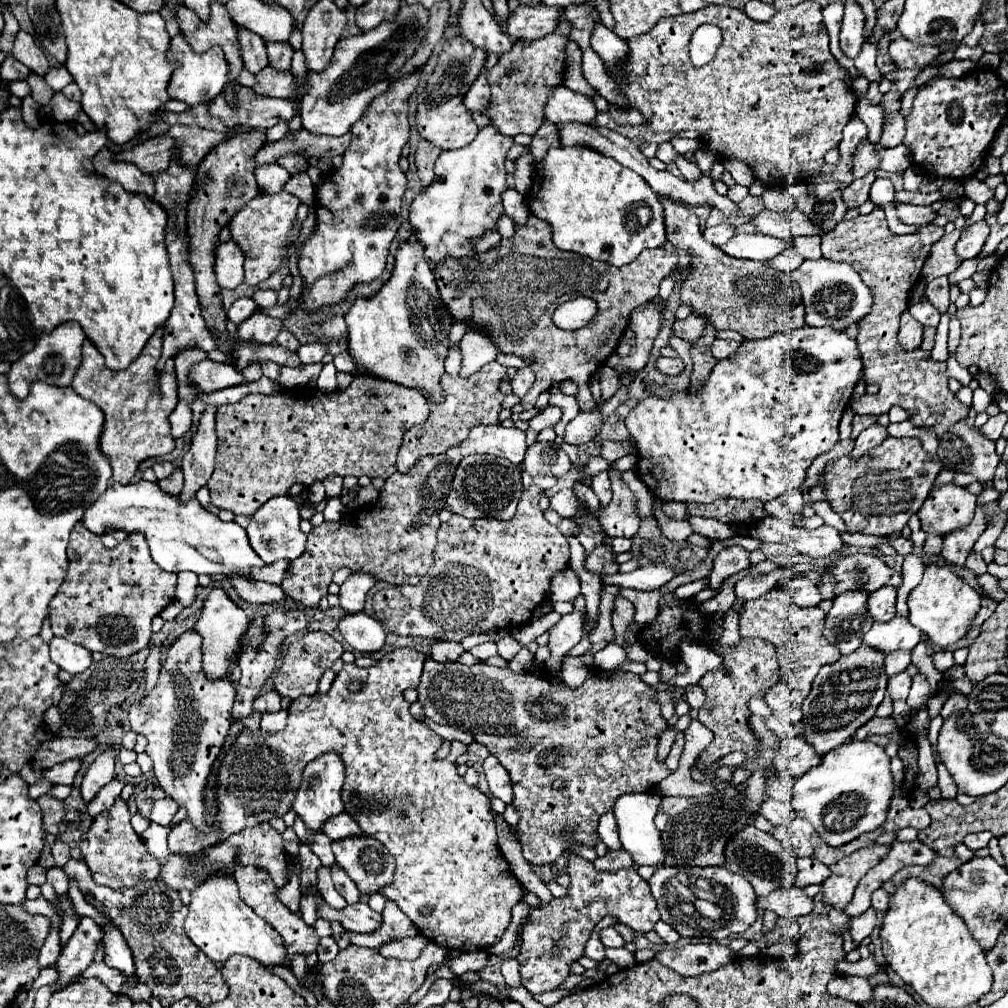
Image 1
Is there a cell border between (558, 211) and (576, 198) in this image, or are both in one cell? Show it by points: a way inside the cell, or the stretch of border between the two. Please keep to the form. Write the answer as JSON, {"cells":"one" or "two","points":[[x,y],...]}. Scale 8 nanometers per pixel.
{"cells":"one","points":[[563,201]]}

